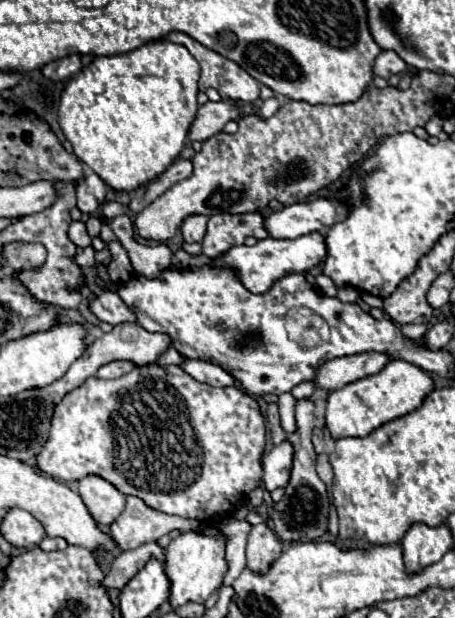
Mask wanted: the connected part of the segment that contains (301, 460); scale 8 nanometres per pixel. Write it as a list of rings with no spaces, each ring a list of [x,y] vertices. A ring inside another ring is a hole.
[[[299,400],[295,408],[295,418],[297,418],[297,432],[289,434],[287,440],[295,448],[295,458],[293,458],[293,472],[291,480],[285,486],[285,496],[271,508],[271,520],[273,520],[273,530],[275,534],[285,540],[285,542],[313,542],[327,534],[327,520],[329,520],[329,494],[325,482],[317,476],[315,472],[315,450],[311,444],[311,432],[317,426],[317,416],[315,416],[315,404],[311,400]]]

